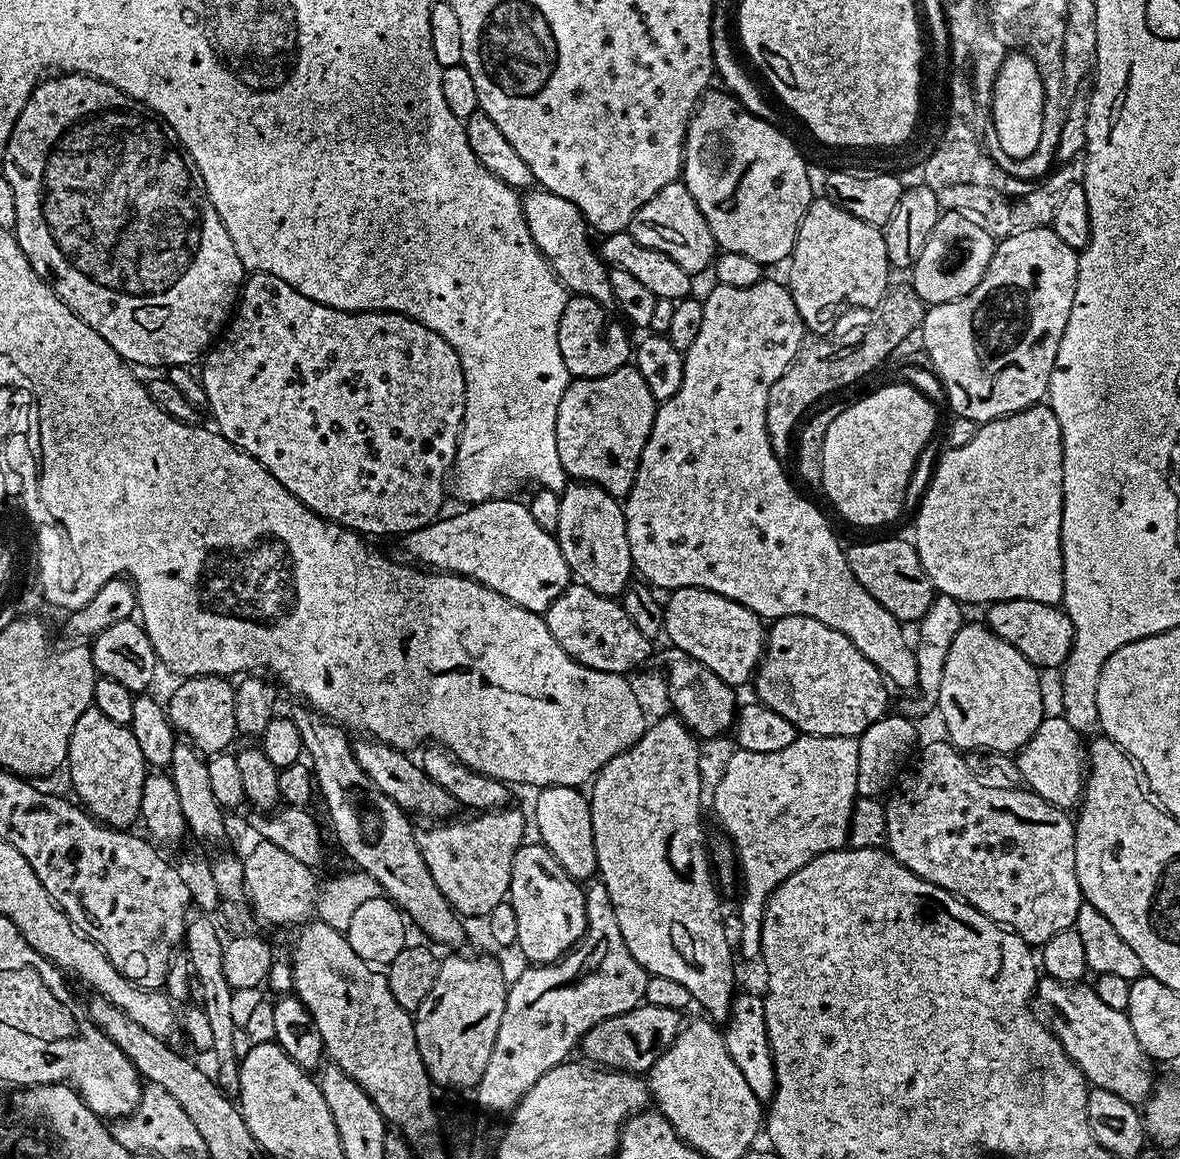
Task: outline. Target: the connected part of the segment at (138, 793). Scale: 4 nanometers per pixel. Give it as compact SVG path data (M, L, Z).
M90 707L74 722L74 730L68 747L66 773L72 779L75 799L99 823L117 830L127 829L128 824L137 823L142 802L142 786L146 765L138 741L131 727L110 722L102 710Z

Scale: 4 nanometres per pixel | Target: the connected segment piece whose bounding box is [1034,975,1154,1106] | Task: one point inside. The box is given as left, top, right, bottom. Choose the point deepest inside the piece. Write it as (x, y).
(1099, 1039)

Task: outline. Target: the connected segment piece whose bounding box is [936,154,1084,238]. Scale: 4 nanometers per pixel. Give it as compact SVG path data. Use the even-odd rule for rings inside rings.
M1078 155L1061 163L1051 174L1044 176L1042 183L1029 193L1016 199L1009 199L1003 191L987 189L986 186L948 185L937 191L936 197L944 212L957 212L970 222L975 222L994 238L1012 236L1015 232L1038 228L1049 223L1051 214L1062 202L1062 196L1070 186L1081 183L1084 179L1084 156ZM1041 186L1041 188L1040 188Z

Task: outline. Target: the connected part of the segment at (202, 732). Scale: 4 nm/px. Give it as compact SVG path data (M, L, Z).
M193 676L181 679L179 683L172 697L166 700L168 720L173 728L201 754L215 754L231 749L232 739L238 736L233 681L222 676Z

